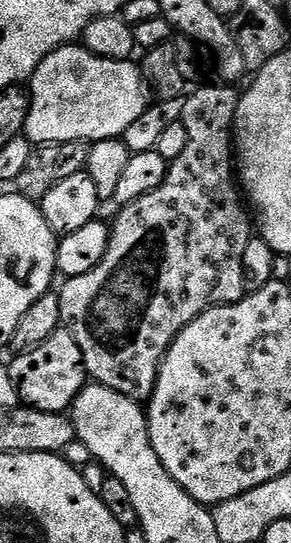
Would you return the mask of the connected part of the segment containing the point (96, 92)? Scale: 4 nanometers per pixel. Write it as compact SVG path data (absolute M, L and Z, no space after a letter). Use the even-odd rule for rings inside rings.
M73 43L56 49L34 71L23 136L33 146L55 141L110 141L123 138L126 127L146 108L146 86L131 60L99 57Z

